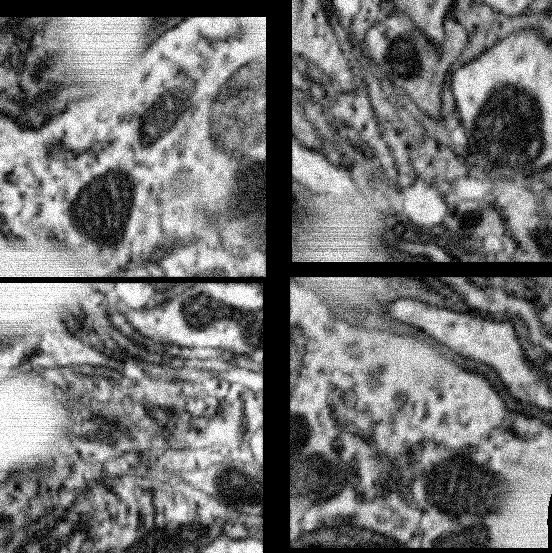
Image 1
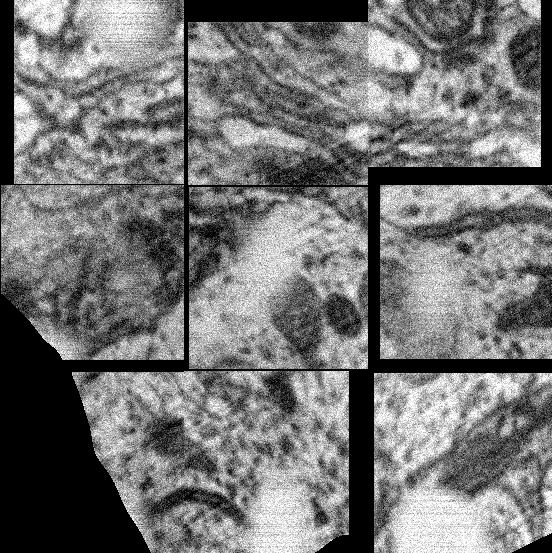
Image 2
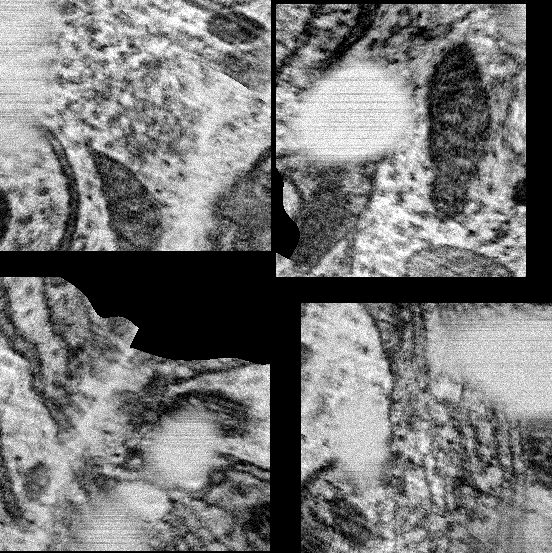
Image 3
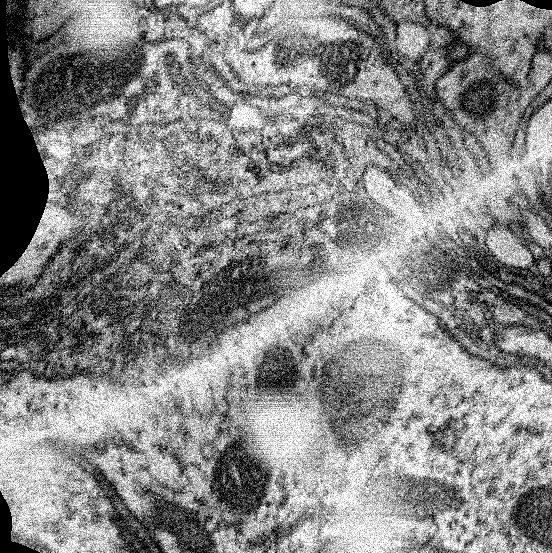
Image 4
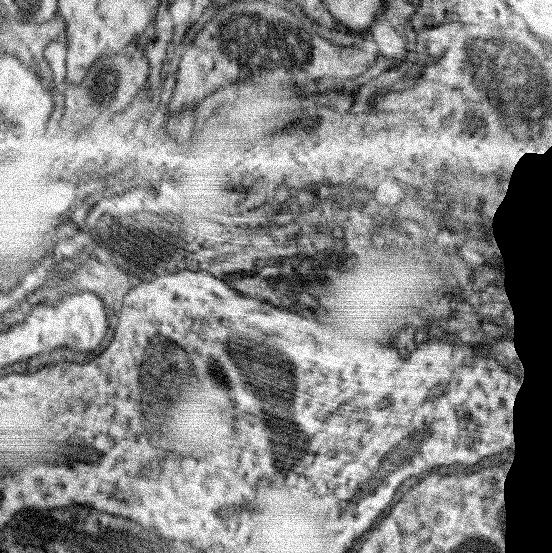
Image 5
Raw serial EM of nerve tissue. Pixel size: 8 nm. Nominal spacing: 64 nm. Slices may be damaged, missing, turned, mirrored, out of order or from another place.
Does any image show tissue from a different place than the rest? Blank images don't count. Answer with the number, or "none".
none

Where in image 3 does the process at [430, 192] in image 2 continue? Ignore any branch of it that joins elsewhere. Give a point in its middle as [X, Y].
[27, 436]

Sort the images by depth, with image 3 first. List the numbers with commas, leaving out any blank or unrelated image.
3, 2, 5, 4, 1

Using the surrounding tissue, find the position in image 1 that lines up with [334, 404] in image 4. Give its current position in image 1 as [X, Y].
[220, 127]

